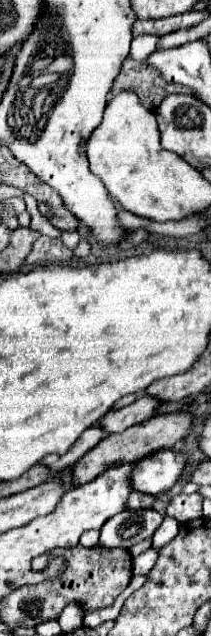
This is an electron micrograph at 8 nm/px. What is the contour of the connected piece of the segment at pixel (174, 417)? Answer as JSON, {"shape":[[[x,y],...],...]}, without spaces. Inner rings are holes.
{"shape":[[[178,411],[178,413],[166,413],[166,415],[156,415],[140,425],[128,427],[122,433],[114,433],[104,437],[94,449],[90,449],[74,467],[72,467],[72,479],[74,479],[74,487],[92,481],[96,475],[100,475],[100,471],[112,467],[112,465],[124,465],[124,463],[134,463],[142,457],[148,457],[160,449],[172,449],[174,445],[178,445],[188,433],[192,431],[192,417],[186,411]]]}

